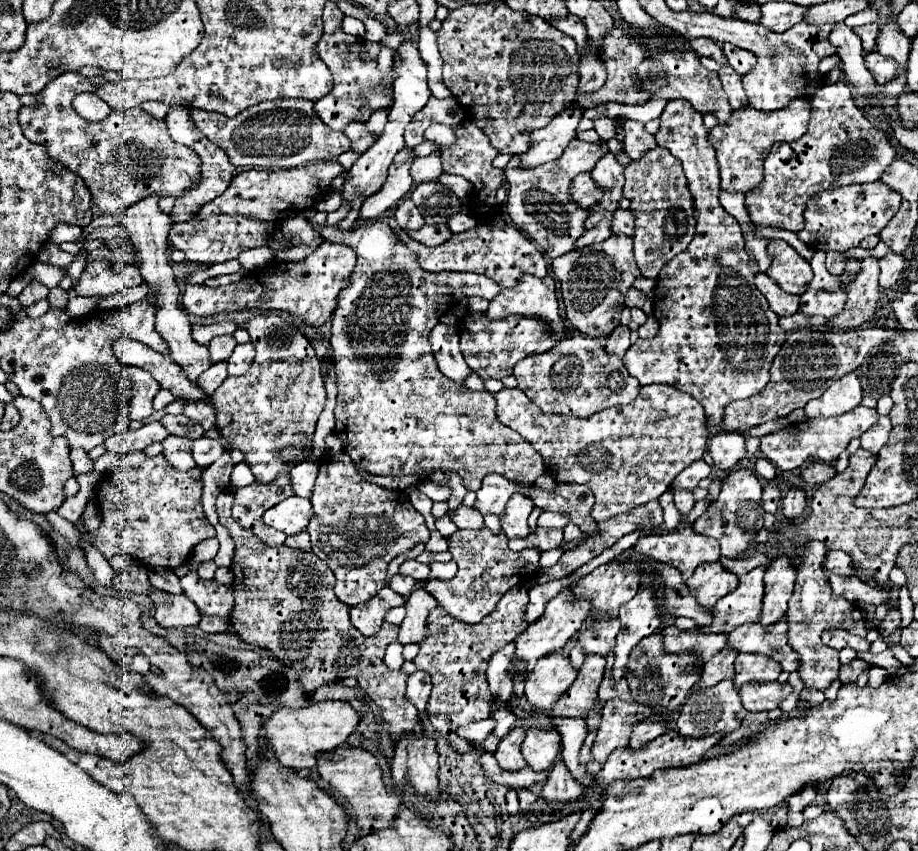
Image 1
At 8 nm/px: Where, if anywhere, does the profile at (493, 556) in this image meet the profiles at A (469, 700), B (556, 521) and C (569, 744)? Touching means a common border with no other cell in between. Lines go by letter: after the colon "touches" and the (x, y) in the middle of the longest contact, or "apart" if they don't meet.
A: touches (485, 616)
B: apart
C: apart

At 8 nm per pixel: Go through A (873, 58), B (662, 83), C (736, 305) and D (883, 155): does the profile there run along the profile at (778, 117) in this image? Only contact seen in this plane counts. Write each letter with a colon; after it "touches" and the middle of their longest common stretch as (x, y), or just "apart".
A: apart
B: touches (729, 120)
C: touches (715, 158)
D: touches (782, 141)

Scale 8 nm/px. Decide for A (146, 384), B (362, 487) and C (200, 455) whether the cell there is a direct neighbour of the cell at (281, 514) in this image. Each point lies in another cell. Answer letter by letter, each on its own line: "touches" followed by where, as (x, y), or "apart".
A: apart
B: touches (313, 513)
C: apart

